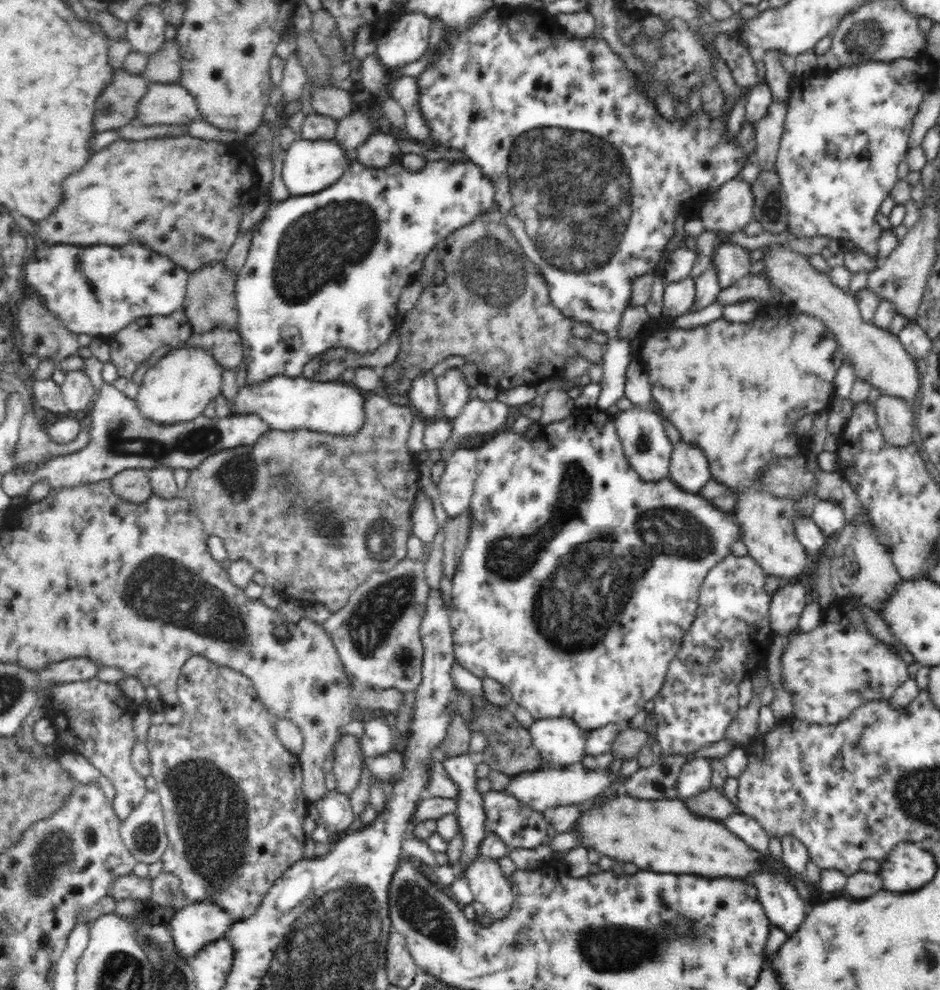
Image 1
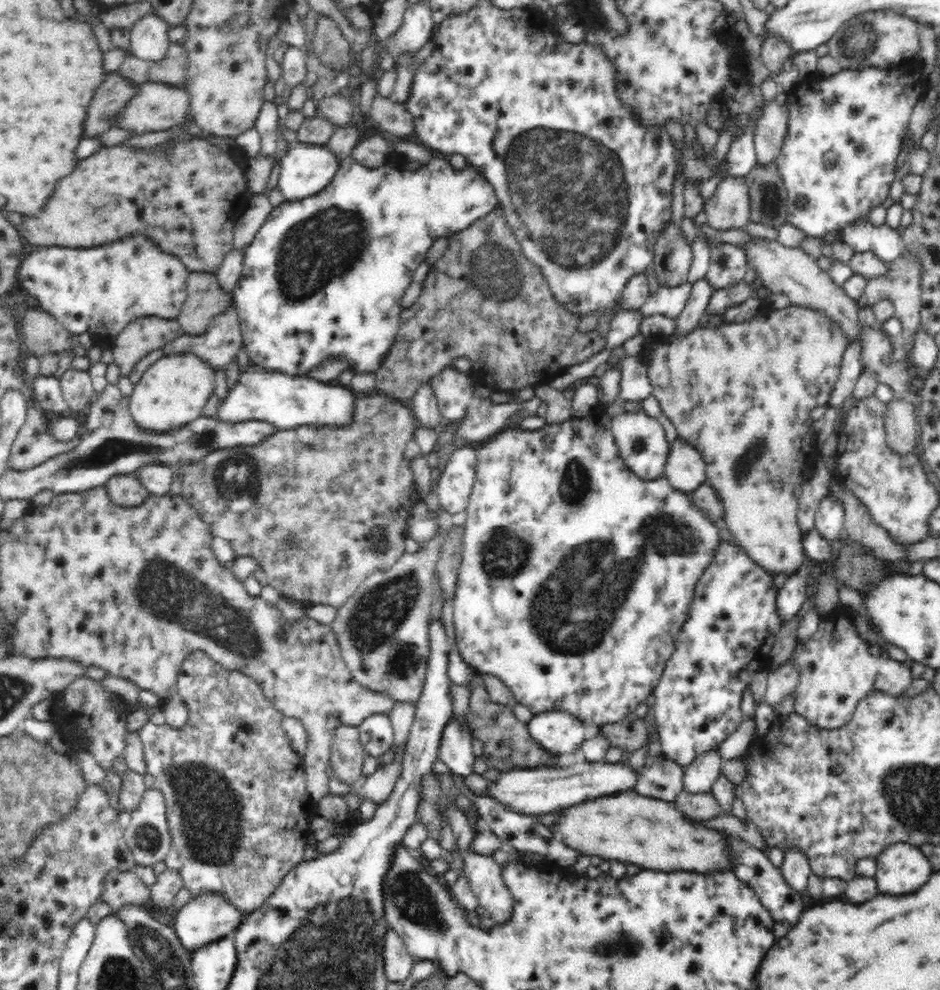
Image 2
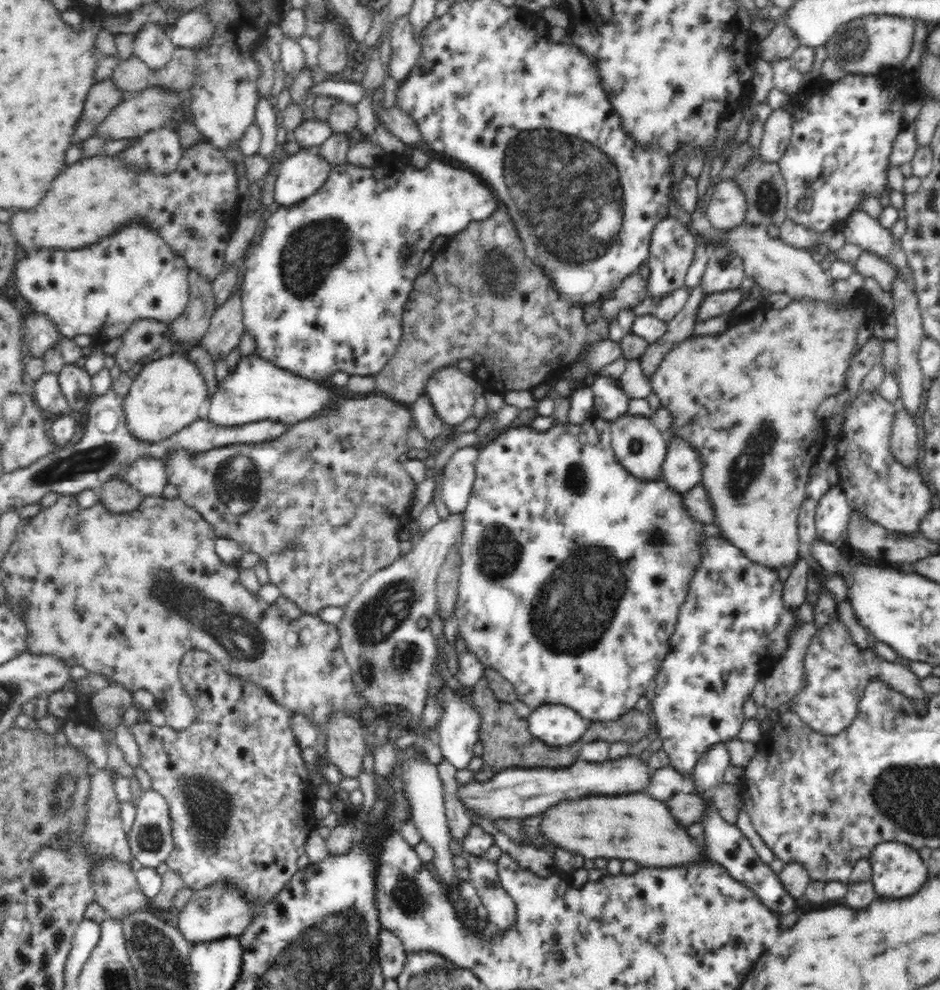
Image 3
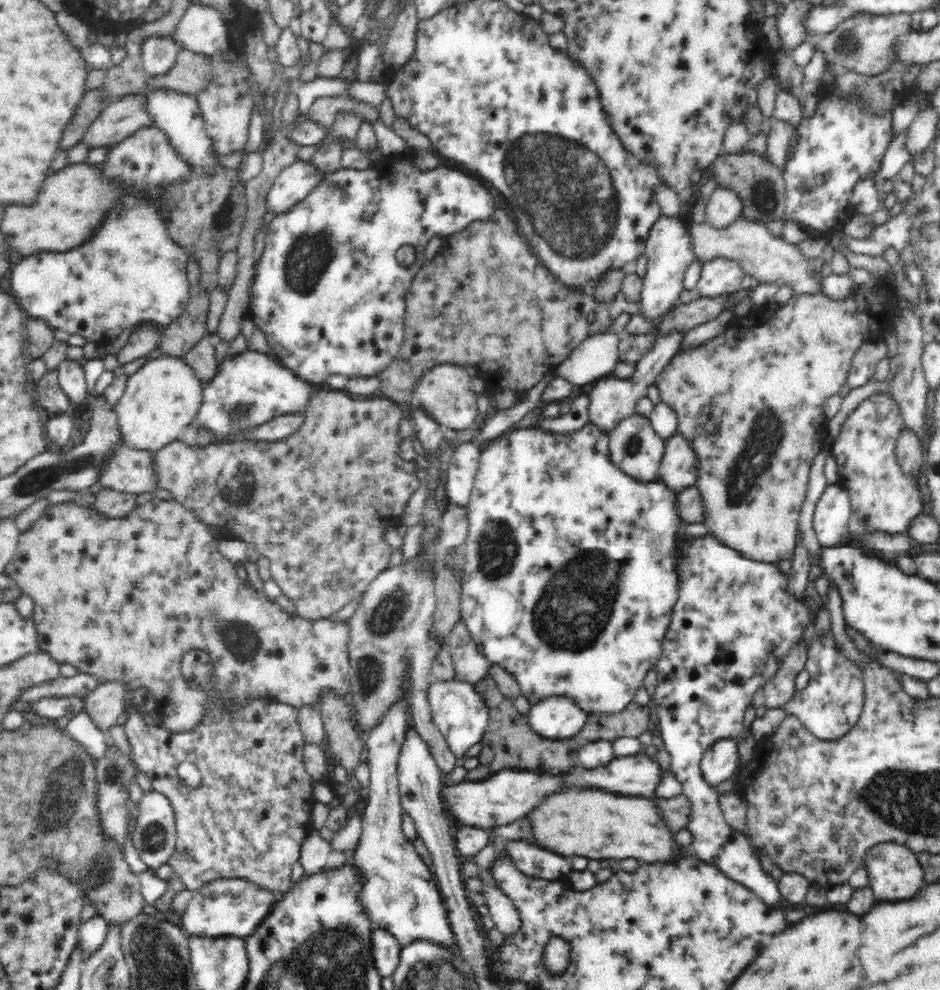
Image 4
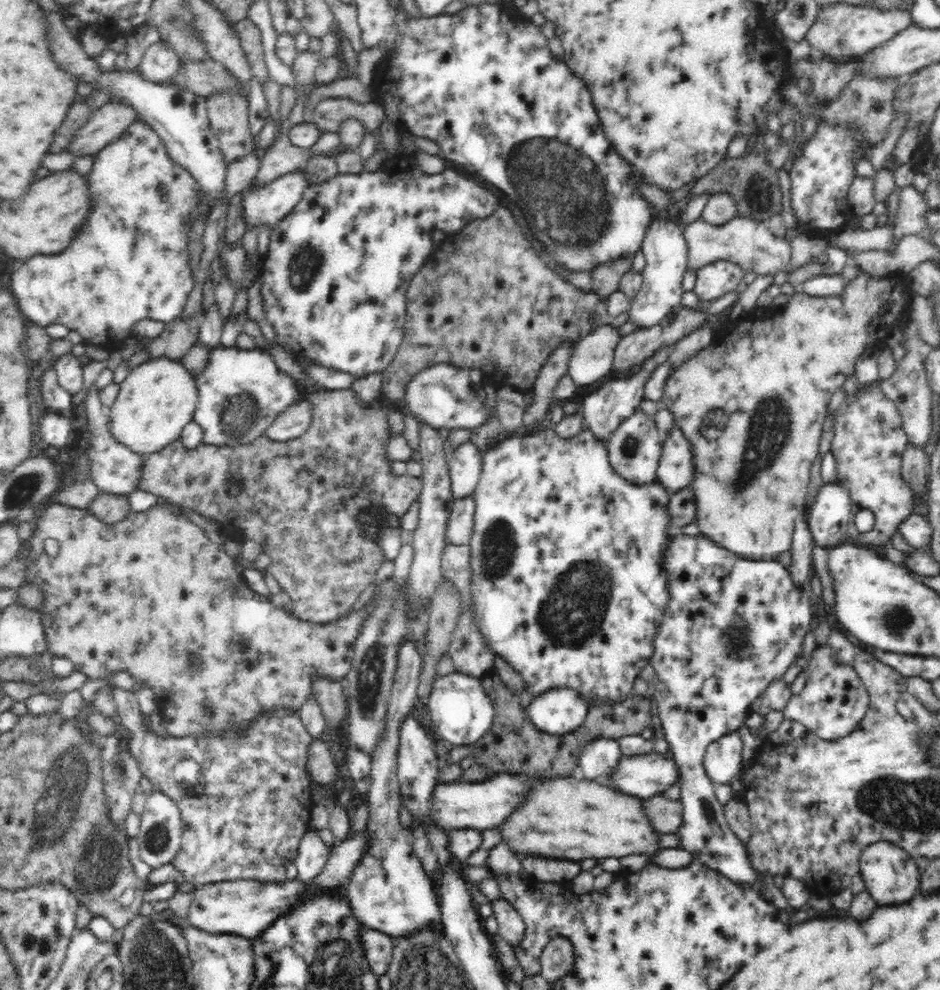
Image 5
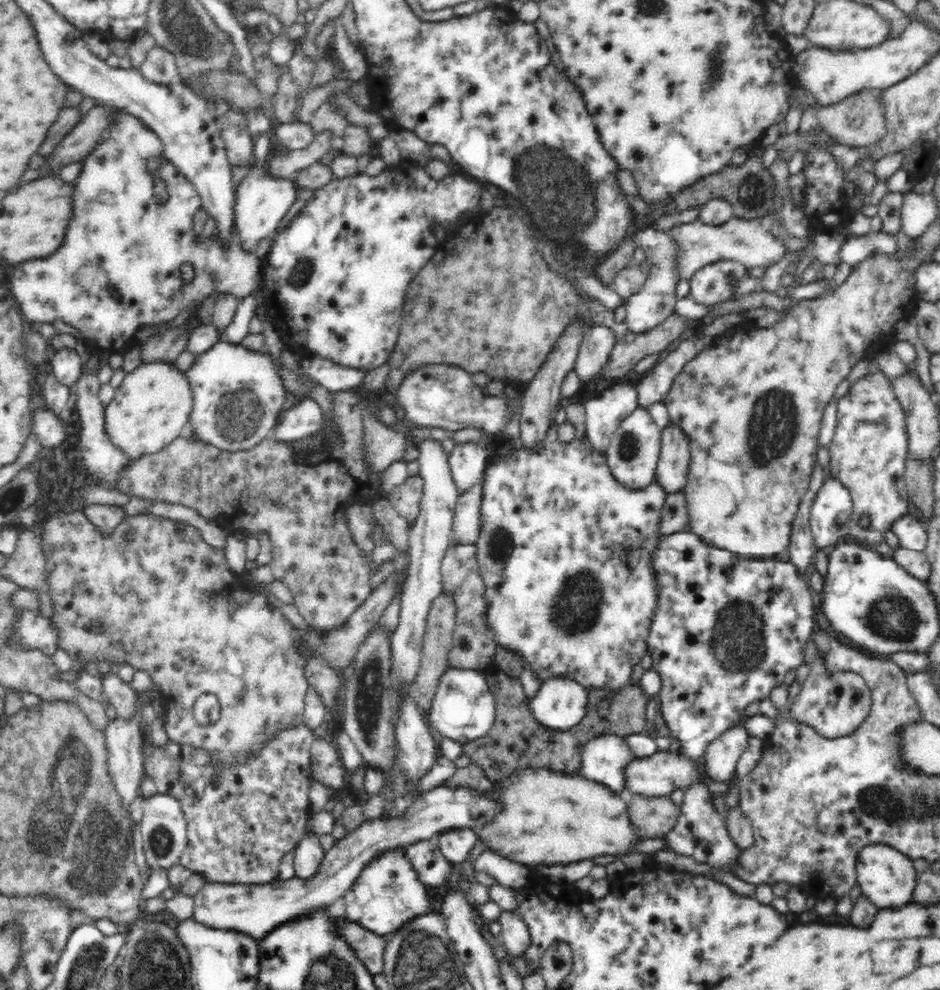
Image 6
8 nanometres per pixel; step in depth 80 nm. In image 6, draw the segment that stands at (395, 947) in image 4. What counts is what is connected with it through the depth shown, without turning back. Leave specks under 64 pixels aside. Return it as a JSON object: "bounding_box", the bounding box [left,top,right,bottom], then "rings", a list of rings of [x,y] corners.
{"bounding_box":[337,918,386,974],"rings":[[[344,918],[337,920],[341,926],[341,934],[346,942],[355,950],[357,957],[362,960],[365,967],[373,974],[383,972],[383,951],[386,946],[386,936],[376,935],[356,923]]]}

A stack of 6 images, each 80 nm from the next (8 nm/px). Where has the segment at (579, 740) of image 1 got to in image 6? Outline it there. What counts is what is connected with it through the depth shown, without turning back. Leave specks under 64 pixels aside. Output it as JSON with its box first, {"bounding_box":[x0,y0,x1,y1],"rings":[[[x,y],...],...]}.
{"bounding_box":[531,676,588,731],"rings":[[[554,676],[540,685],[531,698],[534,719],[546,728],[565,731],[576,726],[587,713],[588,690],[573,678]]]}

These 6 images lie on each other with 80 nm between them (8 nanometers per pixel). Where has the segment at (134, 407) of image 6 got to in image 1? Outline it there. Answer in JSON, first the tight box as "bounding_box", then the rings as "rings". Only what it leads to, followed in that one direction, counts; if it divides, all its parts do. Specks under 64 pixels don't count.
{"bounding_box":[135,345,225,424],"rings":[[[184,345],[172,349],[153,368],[147,369],[135,399],[138,411],[154,424],[186,423],[202,416],[210,402],[222,390],[222,372],[225,368],[204,347]]]}

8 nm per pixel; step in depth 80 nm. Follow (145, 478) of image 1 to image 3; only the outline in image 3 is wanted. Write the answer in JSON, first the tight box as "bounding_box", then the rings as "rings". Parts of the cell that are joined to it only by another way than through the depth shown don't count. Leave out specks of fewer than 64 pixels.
{"bounding_box":[97,477,146,512],"rings":[[[114,477],[106,481],[97,490],[101,503],[112,512],[130,512],[138,509],[146,496],[138,488],[130,486],[127,482]]]}

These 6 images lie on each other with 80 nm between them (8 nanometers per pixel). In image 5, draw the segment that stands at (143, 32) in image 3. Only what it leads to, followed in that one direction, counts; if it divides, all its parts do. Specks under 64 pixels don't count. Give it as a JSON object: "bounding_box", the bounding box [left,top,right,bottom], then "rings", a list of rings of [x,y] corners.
{"bounding_box":[139,39,180,84],"rings":[[[163,39],[145,50],[139,73],[146,81],[167,84],[180,70],[180,60],[176,51]]]}

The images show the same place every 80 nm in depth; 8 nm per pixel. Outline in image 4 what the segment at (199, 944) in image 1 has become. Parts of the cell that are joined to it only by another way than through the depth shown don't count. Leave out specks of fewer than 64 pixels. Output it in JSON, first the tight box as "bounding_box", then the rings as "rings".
{"bounding_box":[181,879,281,937],"rings":[[[216,879],[194,892],[182,914],[181,928],[190,937],[250,936],[269,916],[280,898],[281,893],[263,889],[246,879]]]}

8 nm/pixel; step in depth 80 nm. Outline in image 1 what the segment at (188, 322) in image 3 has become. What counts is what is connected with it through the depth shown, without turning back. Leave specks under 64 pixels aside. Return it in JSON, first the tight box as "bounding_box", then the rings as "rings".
{"bounding_box":[183,260,239,335],"rings":[[[214,260],[214,263],[206,264],[206,267],[189,272],[183,306],[195,334],[201,335],[215,330],[234,330],[239,333],[236,302],[237,274],[238,272],[232,272],[222,260]]]}

